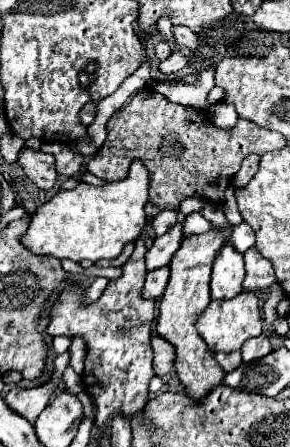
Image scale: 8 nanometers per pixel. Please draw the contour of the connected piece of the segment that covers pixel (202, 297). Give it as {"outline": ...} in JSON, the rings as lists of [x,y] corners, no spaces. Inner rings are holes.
{"outline":[[[211,228],[205,234],[191,234],[183,238],[181,248],[175,252],[169,268],[171,278],[167,284],[165,294],[159,302],[159,320],[157,320],[157,334],[163,336],[167,342],[171,342],[177,350],[175,358],[175,370],[179,374],[179,380],[185,384],[187,394],[197,400],[203,398],[213,386],[223,382],[223,368],[215,362],[215,352],[209,350],[209,346],[203,342],[199,332],[195,330],[197,318],[205,312],[205,308],[211,302],[209,296],[209,280],[211,280],[211,268],[215,262],[215,256],[225,246],[225,232],[219,228]]]}

